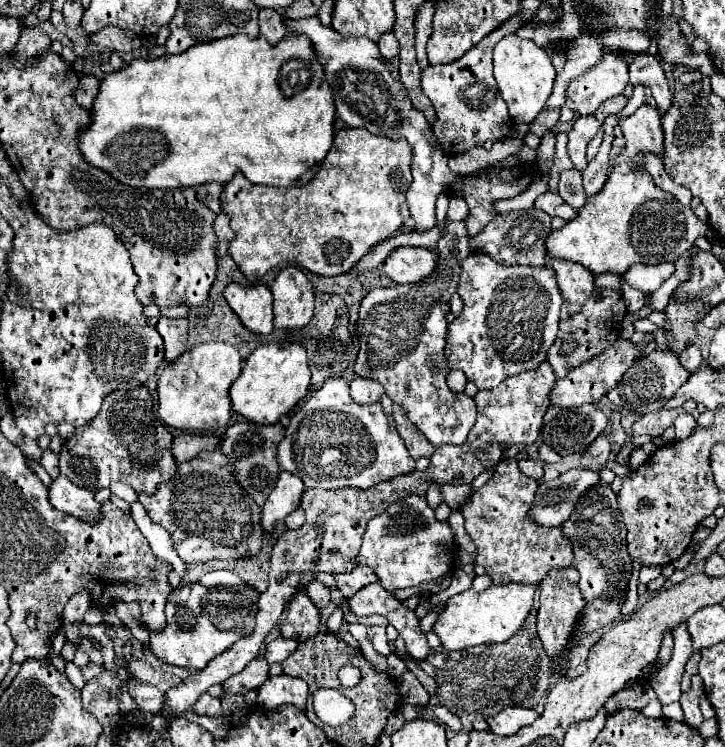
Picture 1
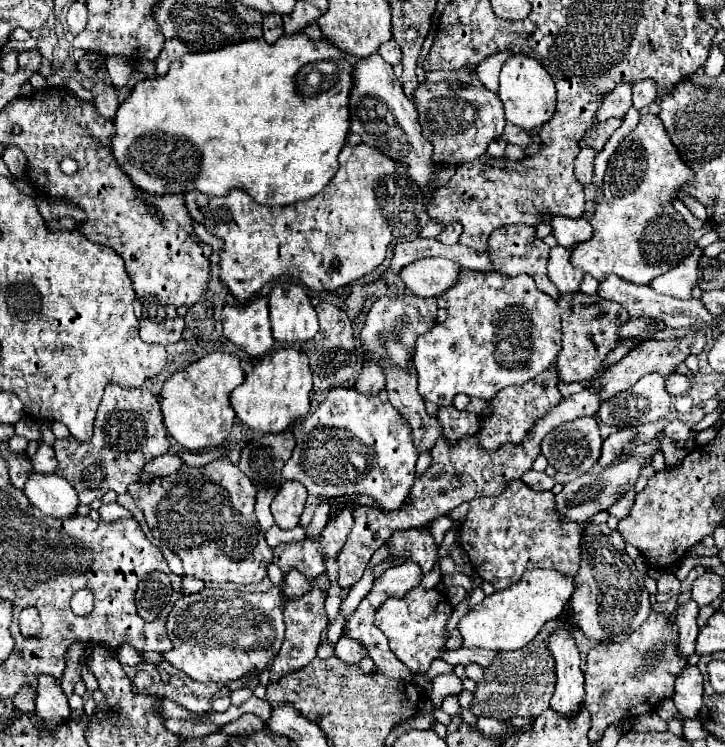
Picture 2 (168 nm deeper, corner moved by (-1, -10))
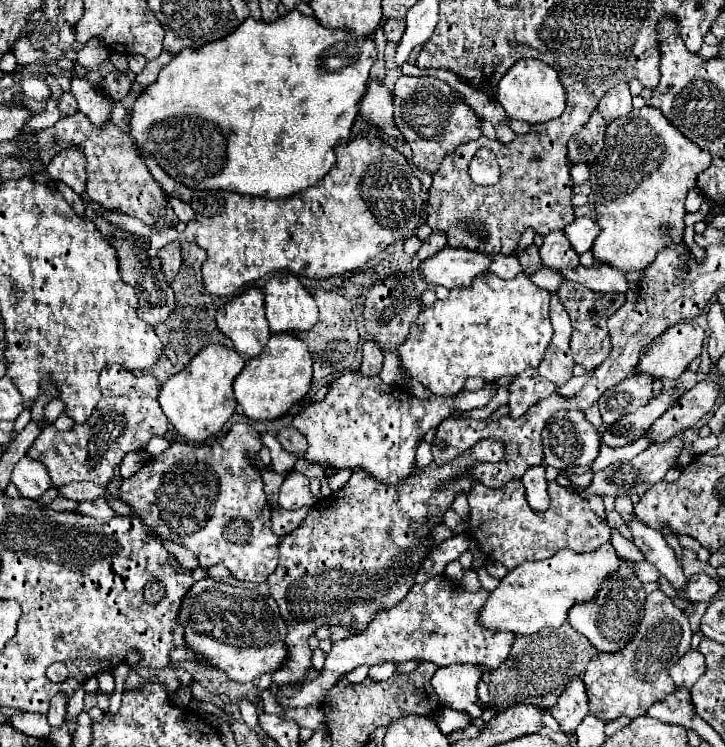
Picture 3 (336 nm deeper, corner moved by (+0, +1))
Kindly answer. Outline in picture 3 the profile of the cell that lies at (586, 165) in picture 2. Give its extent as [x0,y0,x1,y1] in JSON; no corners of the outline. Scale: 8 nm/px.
[571,162,589,184]

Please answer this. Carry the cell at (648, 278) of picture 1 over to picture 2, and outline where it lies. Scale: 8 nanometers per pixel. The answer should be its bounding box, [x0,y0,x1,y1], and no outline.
[650,247,704,299]

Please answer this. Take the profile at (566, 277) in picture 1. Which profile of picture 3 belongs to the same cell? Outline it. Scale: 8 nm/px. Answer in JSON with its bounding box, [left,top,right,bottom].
[539,232,579,270]

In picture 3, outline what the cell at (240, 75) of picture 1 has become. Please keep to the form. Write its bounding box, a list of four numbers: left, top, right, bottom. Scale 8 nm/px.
[129,10,375,198]

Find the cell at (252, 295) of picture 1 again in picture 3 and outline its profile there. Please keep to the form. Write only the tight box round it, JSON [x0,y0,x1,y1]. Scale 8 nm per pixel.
[217,288,271,358]

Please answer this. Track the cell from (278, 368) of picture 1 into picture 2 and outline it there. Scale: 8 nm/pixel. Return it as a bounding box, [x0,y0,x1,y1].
[230,349,312,433]

